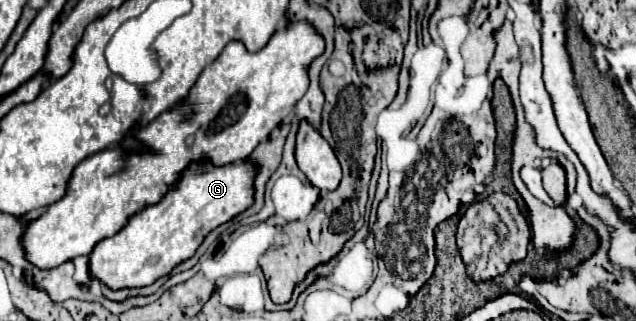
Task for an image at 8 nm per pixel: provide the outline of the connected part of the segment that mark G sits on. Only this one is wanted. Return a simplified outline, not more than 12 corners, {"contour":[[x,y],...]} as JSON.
{"contour":[[192,163],[96,243],[92,275],[144,287],[252,205],[254,167]]}

